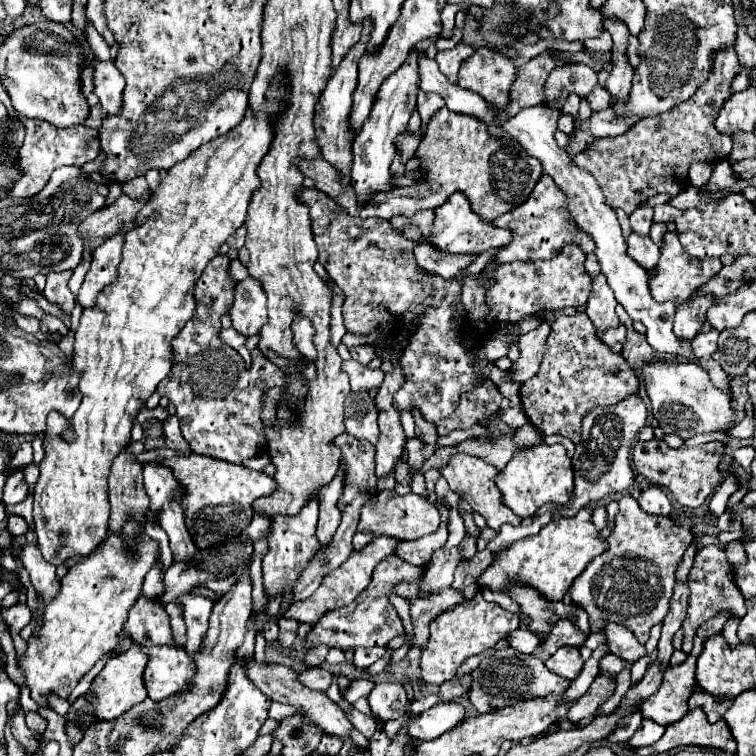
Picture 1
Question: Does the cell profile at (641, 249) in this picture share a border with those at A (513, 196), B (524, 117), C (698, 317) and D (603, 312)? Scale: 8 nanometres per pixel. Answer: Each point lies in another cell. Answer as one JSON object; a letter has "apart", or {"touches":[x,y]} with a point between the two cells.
{"A":"apart","B":{"touches":[632,258]},"C":"apart","D":"apart"}

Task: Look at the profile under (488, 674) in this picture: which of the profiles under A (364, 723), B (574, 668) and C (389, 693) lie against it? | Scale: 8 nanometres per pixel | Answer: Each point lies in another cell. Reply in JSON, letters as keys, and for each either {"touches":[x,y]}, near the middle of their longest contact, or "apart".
{"A":"apart","B":{"touches":[555,672]},"C":"apart"}

